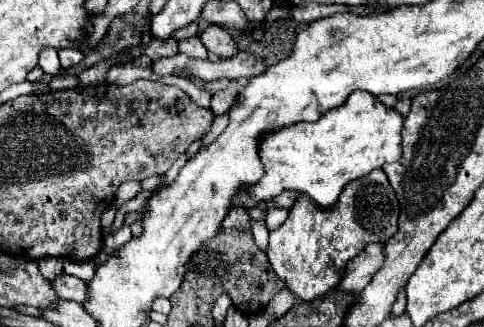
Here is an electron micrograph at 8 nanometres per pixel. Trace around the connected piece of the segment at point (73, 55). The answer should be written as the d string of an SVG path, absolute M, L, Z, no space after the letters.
M63 49L63 51L59 51L59 61L61 61L63 69L79 65L81 59L83 59L83 53L77 51L77 49Z

